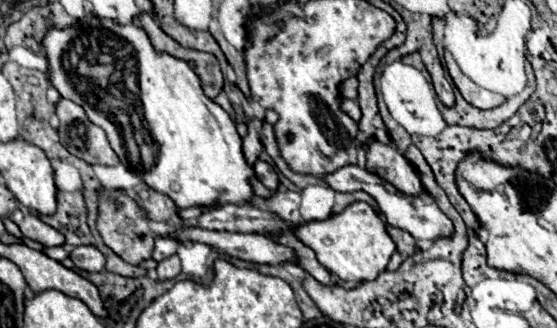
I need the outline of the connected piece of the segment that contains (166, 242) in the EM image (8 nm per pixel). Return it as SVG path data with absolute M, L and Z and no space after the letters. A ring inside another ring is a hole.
M156 236L156 244L154 244L154 252L152 252L152 258L156 262L172 256L178 248L178 240L176 238L170 238L170 236Z

